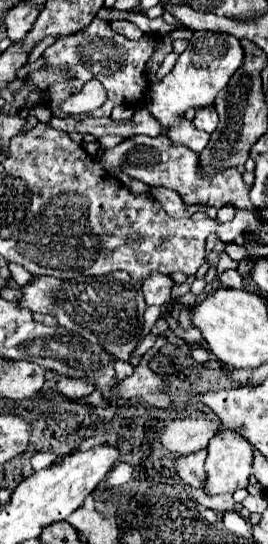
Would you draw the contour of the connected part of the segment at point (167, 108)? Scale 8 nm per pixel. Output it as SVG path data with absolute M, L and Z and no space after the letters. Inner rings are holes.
M194 32L188 48L184 50L184 54L180 54L174 70L160 84L150 86L146 96L146 108L160 122L160 126L164 128L164 136L172 144L182 144L194 152L206 148L210 134L200 132L192 122L188 122L184 118L184 112L190 108L214 104L214 98L228 84L228 78L240 68L242 58L244 52L238 38L224 32Z

